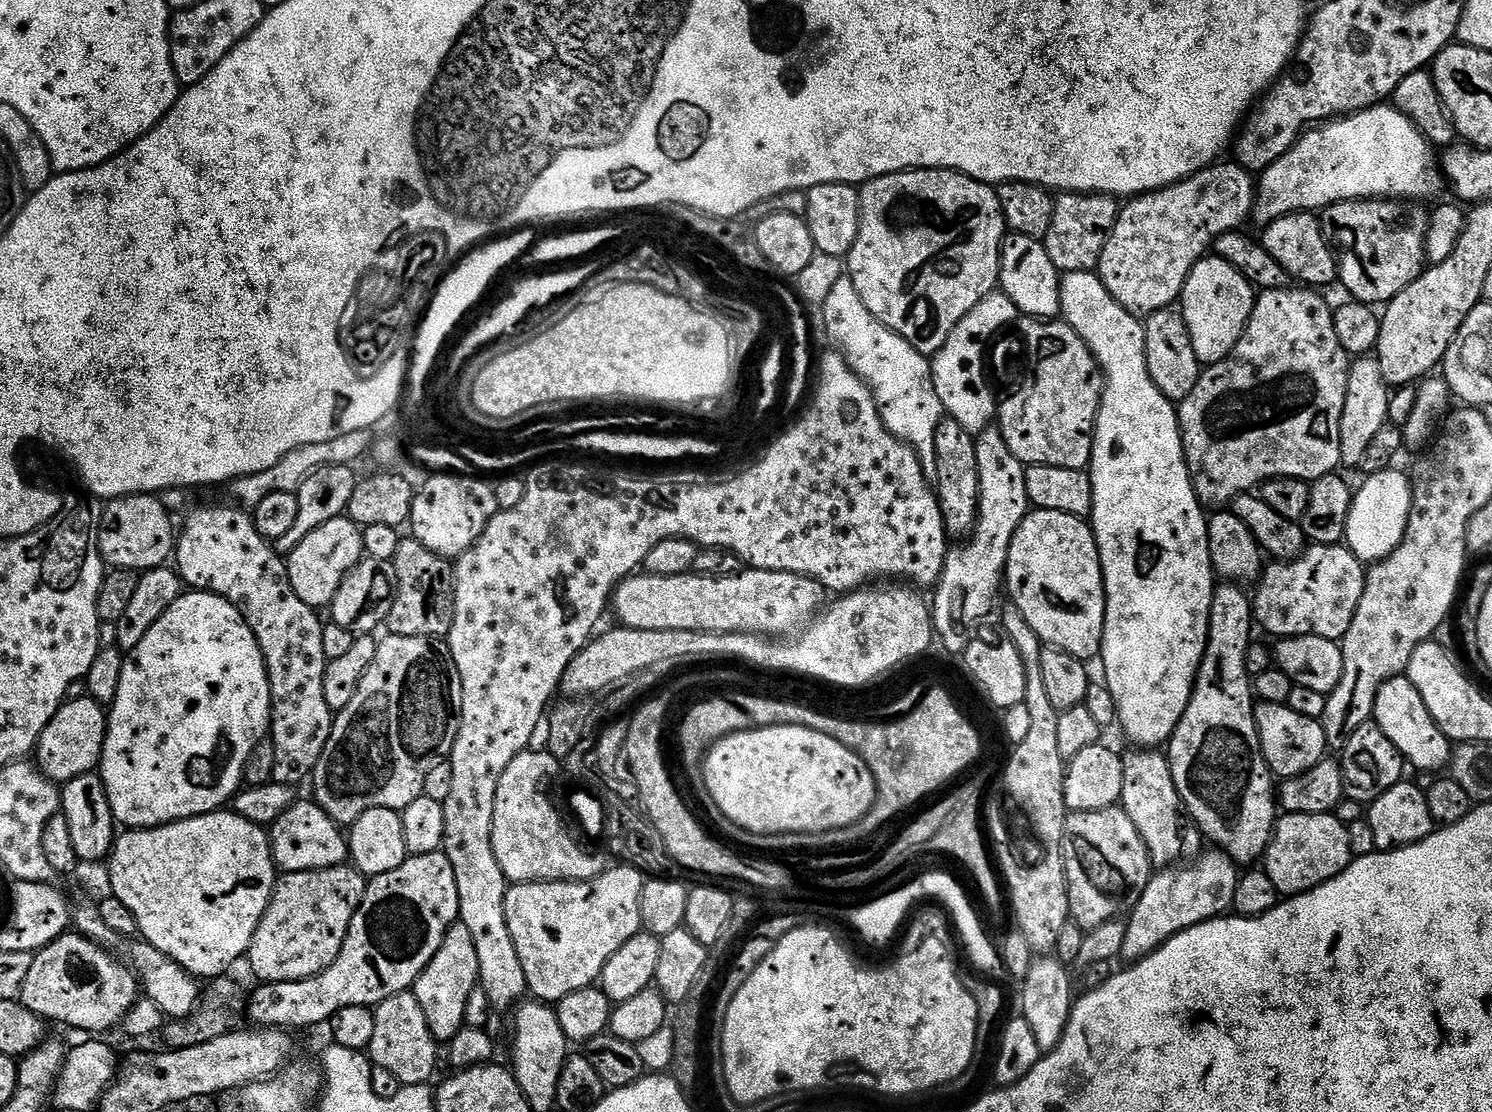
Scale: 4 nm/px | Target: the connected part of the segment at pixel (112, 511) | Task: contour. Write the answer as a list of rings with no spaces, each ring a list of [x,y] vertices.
[[[152,494],[117,496],[103,506],[104,512],[102,508],[99,513],[98,542],[105,565],[112,568],[147,570],[169,563],[174,552],[174,528],[172,532],[172,520],[160,498]]]

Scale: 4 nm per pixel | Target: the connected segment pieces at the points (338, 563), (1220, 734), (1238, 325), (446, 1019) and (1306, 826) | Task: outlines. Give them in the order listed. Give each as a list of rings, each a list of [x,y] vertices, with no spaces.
[[[347,515],[336,516],[330,522],[306,534],[306,538],[298,542],[296,549],[287,553],[290,586],[294,586],[294,594],[298,594],[298,598],[302,598],[306,606],[323,610],[335,598],[340,583],[347,574],[349,577],[353,569],[361,563],[364,555],[364,534],[360,525],[348,519]]]
[[[1228,726],[1210,728],[1186,772],[1186,790],[1192,796],[1192,802],[1202,802],[1212,814],[1216,814],[1228,834],[1244,830],[1246,818],[1250,816],[1246,814],[1246,798],[1250,790],[1274,790],[1274,773],[1268,767],[1262,750],[1259,748],[1254,752],[1250,742],[1230,742],[1230,738],[1226,738],[1234,734],[1236,732],[1230,732]]]
[[[1209,254],[1193,266],[1179,296],[1178,308],[1184,313],[1190,342],[1194,342],[1194,354],[1198,354],[1201,366],[1222,362],[1230,350],[1238,346],[1244,327],[1250,322],[1257,295],[1257,289],[1251,282],[1221,256]]]
[[[455,923],[442,938],[442,946],[434,958],[422,970],[416,979],[414,993],[416,1004],[428,1023],[428,1032],[436,1042],[451,1042],[465,1027],[466,1004],[470,992],[480,983],[480,967],[478,966],[478,950],[474,950],[474,938],[470,930],[462,923]]]
[[[1289,812],[1281,815],[1272,830],[1272,840],[1262,857],[1263,871],[1268,873],[1281,897],[1291,898],[1314,890],[1342,874],[1352,864],[1348,825],[1332,812],[1302,814]]]

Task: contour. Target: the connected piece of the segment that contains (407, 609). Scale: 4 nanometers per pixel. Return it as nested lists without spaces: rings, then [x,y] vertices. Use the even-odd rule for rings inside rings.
[[[415,538],[401,539],[391,562],[396,570],[396,587],[386,613],[387,631],[393,636],[447,637],[456,609],[453,565],[434,550],[426,550]]]

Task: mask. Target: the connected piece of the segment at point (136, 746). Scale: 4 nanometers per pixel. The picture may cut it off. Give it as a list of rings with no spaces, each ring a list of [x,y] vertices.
[[[188,590],[180,595],[175,602],[168,607],[166,614],[162,614],[162,618],[158,618],[158,622],[154,622],[154,626],[150,626],[150,634],[146,634],[146,638],[142,638],[142,642],[138,642],[138,646],[134,646],[134,650],[127,653],[124,665],[122,666],[122,682],[118,682],[118,694],[115,700],[110,705],[110,711],[107,713],[108,717],[108,733],[104,739],[104,753],[100,756],[100,766],[98,775],[104,780],[106,786],[106,794],[110,798],[110,806],[112,807],[112,817],[115,818],[117,825],[123,826],[128,830],[135,830],[137,828],[158,828],[162,824],[173,824],[176,820],[189,820],[195,816],[202,814],[210,814],[211,812],[219,812],[225,807],[224,804],[233,799],[236,793],[242,787],[244,778],[244,767],[253,749],[261,740],[269,735],[270,725],[272,723],[272,691],[270,690],[270,682],[268,681],[268,667],[264,664],[264,655],[256,641],[256,635],[250,630],[250,626],[244,621],[244,616],[234,605],[222,596],[216,596],[213,592],[202,592],[199,590]]]

